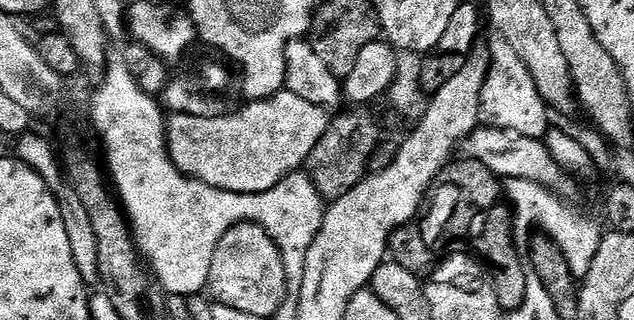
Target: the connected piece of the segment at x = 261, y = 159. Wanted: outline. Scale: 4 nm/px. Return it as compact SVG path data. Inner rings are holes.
M281 91L272 97L268 97L264 101L248 101L245 104L245 109L240 109L237 113L221 112L219 115L210 117L199 117L198 115L186 115L185 113L173 113L167 118L164 126L164 140L168 146L168 157L174 163L174 167L179 173L183 173L185 177L193 178L202 185L208 185L212 189L221 189L226 192L244 192L244 193L258 193L270 191L275 187L284 177L289 177L290 174L297 172L307 162L310 151L314 151L314 147L318 143L318 139L322 139L322 135L328 129L328 122L330 120L325 106L311 105L306 103L306 99L298 99L298 95Z

